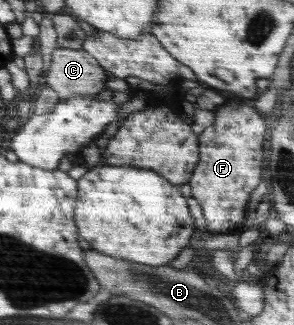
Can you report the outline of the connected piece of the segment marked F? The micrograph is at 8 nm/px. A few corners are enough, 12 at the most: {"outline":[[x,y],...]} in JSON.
{"outline":[[215,110],[189,183],[206,229],[237,233],[261,181],[266,119]]}

